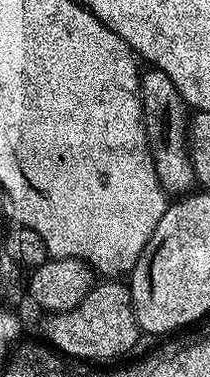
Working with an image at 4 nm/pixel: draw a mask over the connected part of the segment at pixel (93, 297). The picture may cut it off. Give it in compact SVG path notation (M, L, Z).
M102 281L102 284L91 286L90 292L76 305L67 311L55 311L46 323L46 339L53 350L75 360L94 361L90 359L114 359L117 355L126 355L138 343L140 328L132 305L130 288L122 281Z

